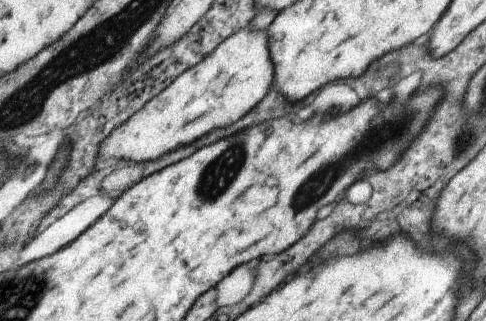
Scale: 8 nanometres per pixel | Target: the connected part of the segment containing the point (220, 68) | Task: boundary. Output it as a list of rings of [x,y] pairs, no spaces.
[[[249,26],[232,34],[227,40],[224,40],[217,48],[205,57],[199,64],[196,64],[193,68],[187,69],[183,74],[180,74],[168,87],[165,87],[156,97],[153,97],[150,101],[145,103],[137,113],[132,114],[119,128],[112,130],[112,133],[108,134],[108,137],[104,138],[104,141],[99,145],[98,153],[96,156],[96,164],[101,167],[105,164],[110,164],[115,160],[126,160],[133,163],[141,164],[147,161],[156,161],[158,158],[164,157],[166,154],[172,153],[181,147],[193,144],[195,141],[202,139],[206,134],[219,130],[237,122],[242,116],[245,116],[252,108],[257,106],[258,102],[272,89],[272,82],[274,79],[274,68],[270,58],[270,50],[268,45],[268,34],[265,29],[262,32],[252,32]]]

